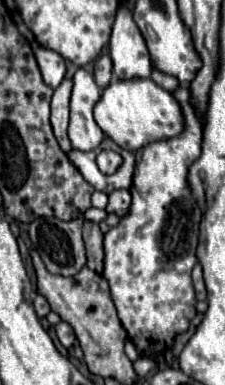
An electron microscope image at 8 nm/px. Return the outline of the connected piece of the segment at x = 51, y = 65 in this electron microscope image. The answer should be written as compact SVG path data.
M34 43L34 55L36 55L36 61L40 65L42 79L46 81L46 85L50 85L52 89L56 89L62 83L64 73L66 73L64 59L56 51L44 49L38 43Z

